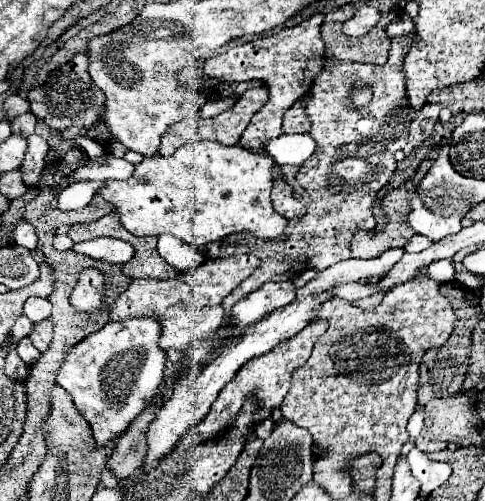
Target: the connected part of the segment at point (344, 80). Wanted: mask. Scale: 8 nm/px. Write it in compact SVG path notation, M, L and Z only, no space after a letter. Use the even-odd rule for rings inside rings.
M415 32L397 38L391 40L389 62L383 66L325 58L321 72L313 82L313 98L307 106L313 126L309 134L313 134L317 150L297 174L299 184L311 198L309 212L305 212L286 238L267 242L265 255L258 255L261 260L259 268L233 292L233 296L225 298L225 316L233 304L261 288L265 282L293 280L307 268L323 270L351 258L349 246L353 234L375 228L375 218L371 214L373 202L377 192L397 170L395 152L407 144L407 124L417 116L407 100L403 74L403 60L415 40ZM397 38L401 38L401 42ZM357 86L369 86L373 90L373 100L363 108L351 104L351 92Z

